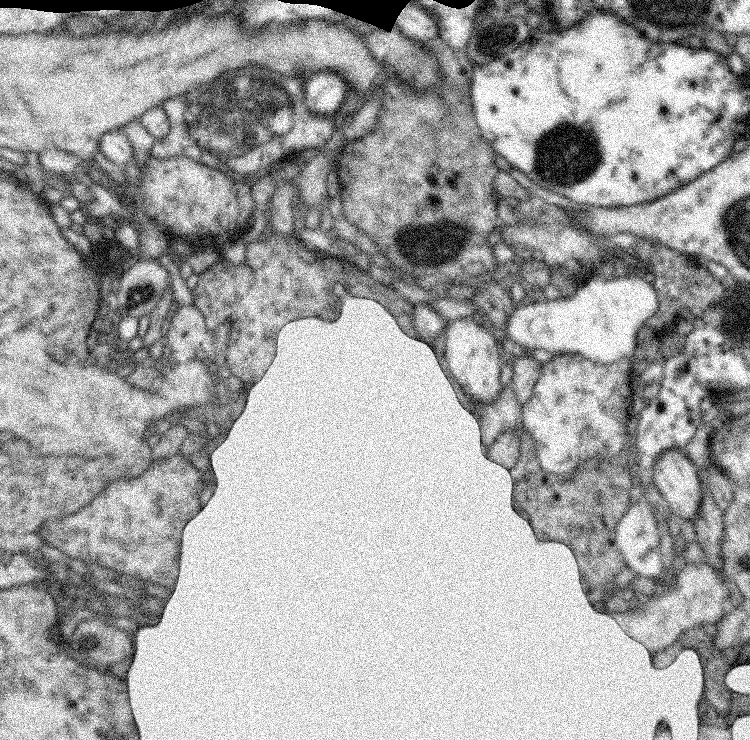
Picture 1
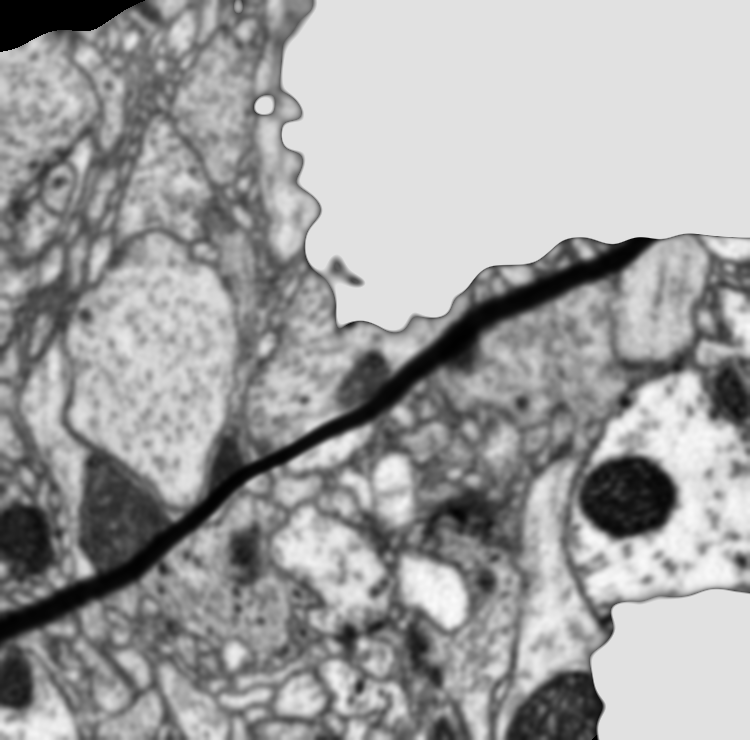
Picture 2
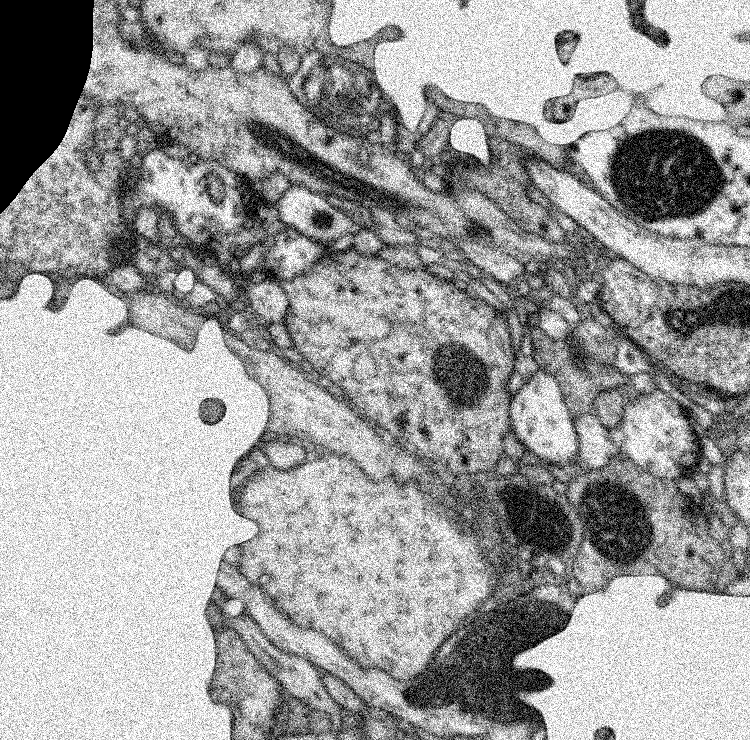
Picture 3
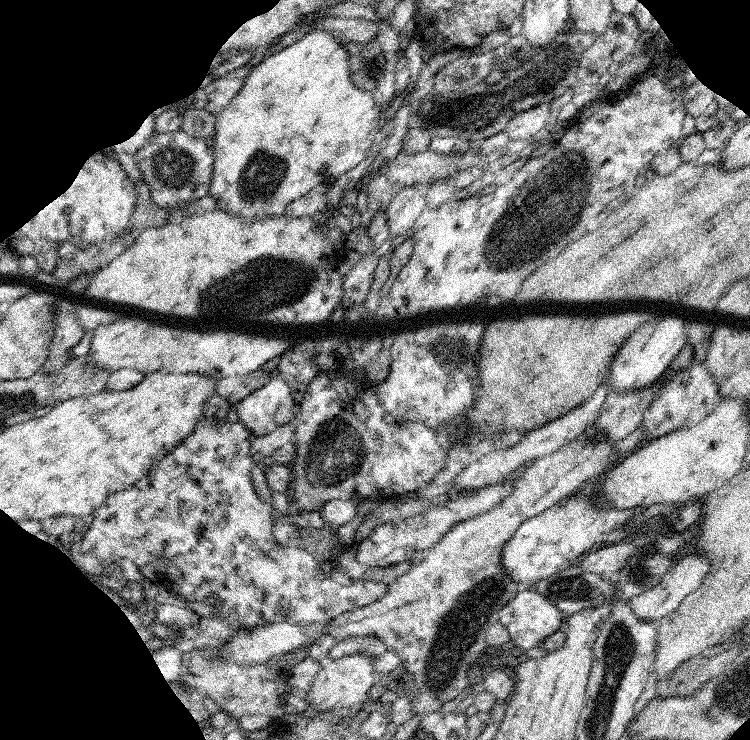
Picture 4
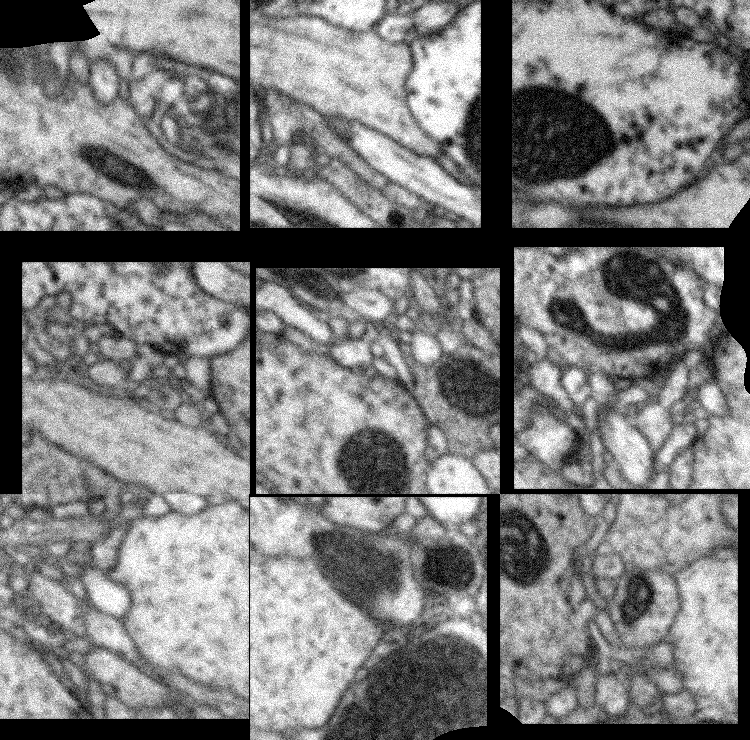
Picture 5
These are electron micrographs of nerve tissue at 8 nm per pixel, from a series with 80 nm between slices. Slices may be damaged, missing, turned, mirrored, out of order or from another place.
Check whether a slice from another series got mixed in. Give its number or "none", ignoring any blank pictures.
4

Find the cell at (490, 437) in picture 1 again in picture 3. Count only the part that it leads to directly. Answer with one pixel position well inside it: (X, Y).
(596, 447)

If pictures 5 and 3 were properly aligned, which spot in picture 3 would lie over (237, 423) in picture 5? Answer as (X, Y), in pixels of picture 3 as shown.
(309, 349)

